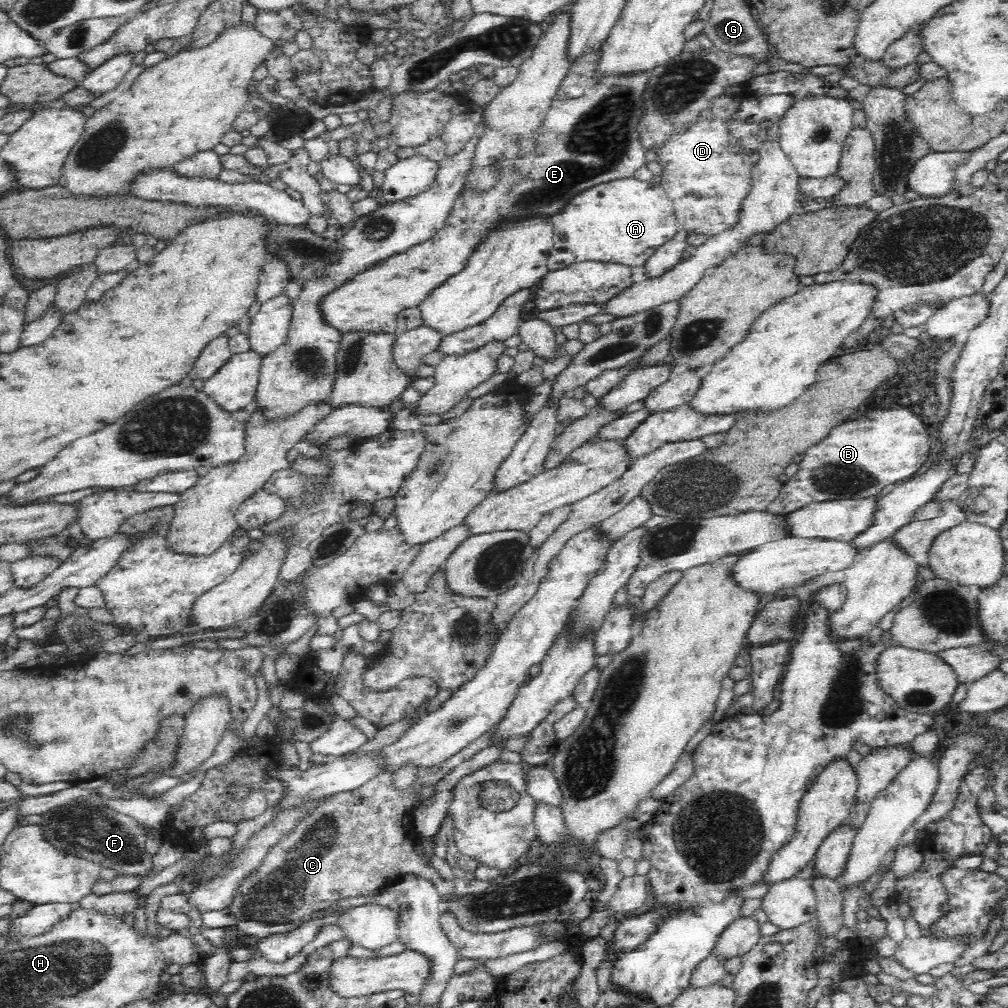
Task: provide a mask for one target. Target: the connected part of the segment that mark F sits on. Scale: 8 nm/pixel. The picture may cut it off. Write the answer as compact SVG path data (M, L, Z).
M90 795L69 804L59 805L41 815L44 837L58 850L78 858L113 868L118 875L147 879L154 872L152 854L145 852L146 832L140 823L104 806L100 795Z

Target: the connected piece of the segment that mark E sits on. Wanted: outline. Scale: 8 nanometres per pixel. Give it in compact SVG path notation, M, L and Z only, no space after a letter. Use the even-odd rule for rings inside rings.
M606 37L600 45L591 51L586 51L581 55L578 55L569 66L568 74L566 78L561 82L558 93L556 97L552 100L552 106L549 106L548 112L544 115L544 118L540 121L540 124L531 132L529 138L534 140L534 152L520 152L517 157L510 159L509 161L504 161L499 168L499 173L497 176L497 181L487 189L482 189L481 191L476 191L474 187L468 187L463 190L463 193L456 199L454 206L451 208L450 214L448 215L446 224L444 228L441 228L432 238L429 238L426 242L421 242L420 244L411 246L408 250L401 253L396 253L394 256L387 258L386 260L376 263L372 268L358 274L348 282L348 285L341 287L338 291L330 294L323 303L323 314L325 315L325 320L329 324L332 324L335 328L338 328L343 334L344 332L352 332L352 330L368 330L369 332L390 332L397 328L398 314L404 309L420 307L422 302L425 302L432 294L433 291L440 289L440 286L444 285L444 282L456 274L460 274L466 266L468 266L468 258L476 252L478 246L494 232L494 228L498 226L504 226L504 224L514 224L514 222L526 222L526 220L534 220L534 218L552 218L556 214L560 214L568 202L572 201L572 198L576 198L578 194L582 194L584 190L591 189L592 186L598 186L599 184L610 182L611 180L618 180L623 178L632 178L634 172L640 172L646 165L646 155L644 143L642 143L642 137L640 137L640 131L638 131L638 126L644 118L644 100L645 93L647 92L648 80L650 80L649 70L639 70L639 71L628 71L627 73L600 73L598 71L598 62L602 60L602 46L604 42L608 40Z

